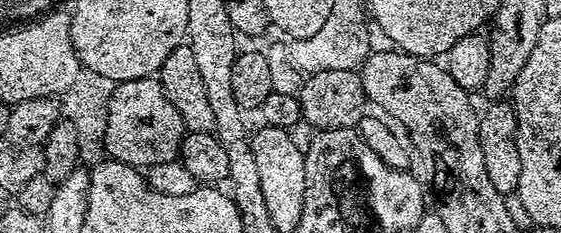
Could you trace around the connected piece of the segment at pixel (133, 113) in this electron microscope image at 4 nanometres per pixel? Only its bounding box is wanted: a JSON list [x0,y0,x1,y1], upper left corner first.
[103,78,186,169]

